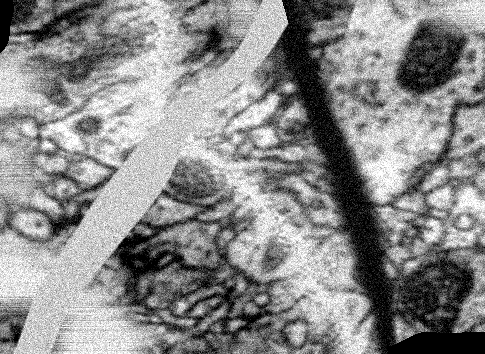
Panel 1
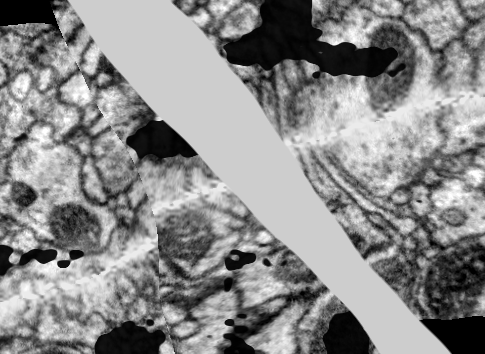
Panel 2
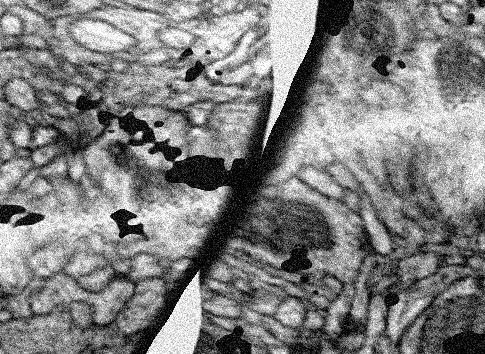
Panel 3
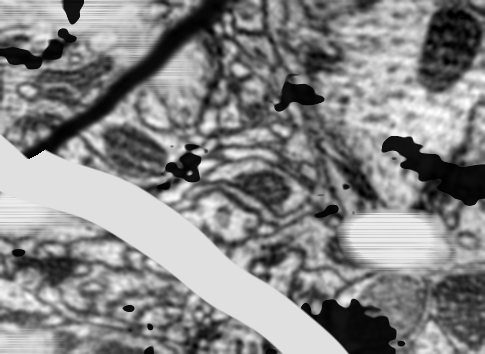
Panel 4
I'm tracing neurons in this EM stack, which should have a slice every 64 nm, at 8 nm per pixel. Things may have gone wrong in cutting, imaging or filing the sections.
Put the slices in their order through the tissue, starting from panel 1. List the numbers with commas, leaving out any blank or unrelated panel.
1, 4, 2, 3

